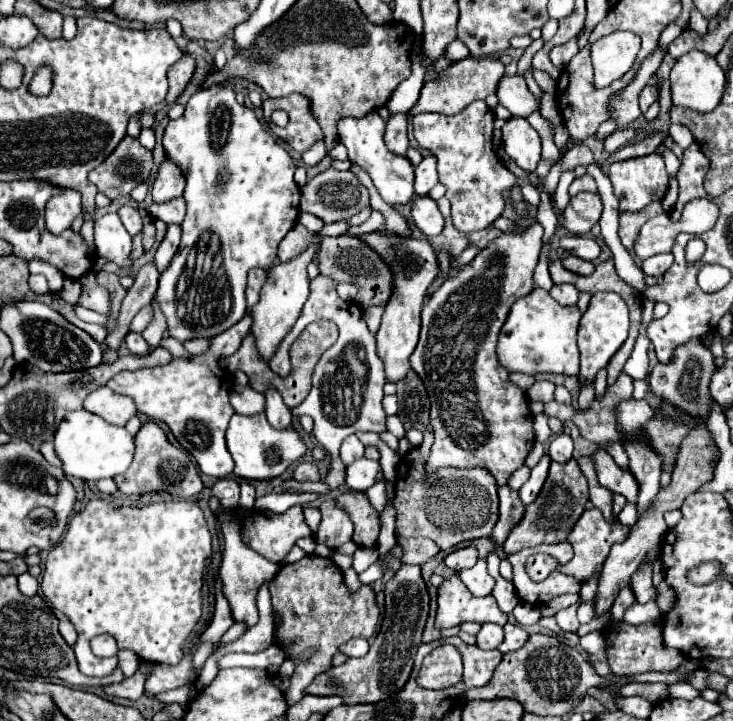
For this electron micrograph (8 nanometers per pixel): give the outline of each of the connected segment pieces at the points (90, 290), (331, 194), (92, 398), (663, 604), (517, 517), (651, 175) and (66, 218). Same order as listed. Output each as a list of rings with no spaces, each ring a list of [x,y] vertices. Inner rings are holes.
[[[87,273],[87,277],[83,277],[83,285],[85,285],[85,291],[81,293],[79,303],[101,315],[111,315],[111,295],[105,287],[101,287],[95,281],[93,273]]]
[[[327,169],[327,171],[315,175],[307,185],[301,187],[299,209],[319,217],[323,223],[335,223],[341,219],[349,219],[351,215],[359,213],[367,205],[369,205],[367,189],[363,185],[359,185],[359,181],[355,179],[355,175],[351,171]]]
[[[99,387],[97,391],[89,393],[83,401],[83,409],[103,417],[111,425],[125,425],[137,413],[133,399],[117,395],[109,387]]]
[[[663,581],[663,583],[659,583],[657,591],[659,591],[659,595],[657,595],[657,605],[659,605],[661,613],[671,611],[671,607],[675,605],[675,591],[673,591],[673,587],[671,587],[667,581]]]
[[[507,485],[499,487],[499,519],[497,519],[497,523],[495,523],[493,533],[489,535],[489,539],[497,547],[501,547],[505,543],[507,535],[511,533],[511,529],[521,523],[523,515],[525,515],[525,505],[521,503],[519,493],[513,491]]]
[[[655,153],[611,163],[609,179],[621,213],[641,211],[651,201],[665,197],[665,161]]]
[[[65,187],[61,193],[53,195],[45,205],[47,229],[59,235],[63,229],[71,227],[73,219],[81,213],[81,195],[77,189]]]

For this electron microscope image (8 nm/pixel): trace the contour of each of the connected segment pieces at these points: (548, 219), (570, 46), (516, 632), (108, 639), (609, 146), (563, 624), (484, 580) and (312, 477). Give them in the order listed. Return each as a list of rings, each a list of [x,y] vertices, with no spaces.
[[[542,190],[538,191],[540,194],[540,204],[537,208],[537,220],[545,229],[542,245],[545,246],[547,243],[549,243],[549,239],[555,231],[555,227],[557,225],[557,217],[553,211],[549,195]]]
[[[581,33],[577,35],[577,37],[573,37],[571,41],[567,41],[565,45],[557,45],[557,47],[553,47],[551,49],[551,53],[549,53],[549,57],[551,57],[551,61],[553,61],[553,65],[555,67],[559,67],[559,69],[563,69],[569,61],[571,61],[571,57],[579,51],[579,37],[581,37]]]
[[[503,625],[503,631],[505,631],[505,637],[503,637],[503,643],[499,645],[499,651],[501,653],[509,653],[509,651],[515,651],[519,647],[523,647],[523,643],[527,641],[527,631],[523,631],[523,627],[519,625]]]
[[[97,635],[93,641],[91,641],[91,649],[97,656],[110,657],[116,655],[118,652],[118,646],[115,639],[110,635]]]
[[[626,128],[624,130],[615,130],[605,139],[604,149],[608,152],[616,152],[624,145],[631,143],[637,134],[634,128]]]
[[[580,598],[575,605],[571,605],[571,607],[565,609],[565,611],[559,611],[559,613],[555,615],[557,625],[559,625],[563,631],[577,631],[577,629],[579,629],[579,621],[577,619],[579,605]]]
[[[479,559],[477,565],[473,565],[471,569],[461,571],[459,577],[461,577],[461,581],[469,587],[469,591],[471,591],[475,597],[491,595],[493,585],[495,585],[495,579],[487,573],[487,563],[485,563],[485,559]]]
[[[301,463],[295,473],[293,473],[293,479],[297,481],[319,481],[321,475],[319,475],[319,467],[315,463]]]

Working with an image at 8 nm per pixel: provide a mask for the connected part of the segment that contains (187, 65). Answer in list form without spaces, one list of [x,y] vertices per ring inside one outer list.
[[[183,55],[167,73],[169,79],[169,93],[167,93],[167,103],[175,103],[179,95],[185,91],[189,85],[193,73],[195,73],[195,59],[191,55]]]

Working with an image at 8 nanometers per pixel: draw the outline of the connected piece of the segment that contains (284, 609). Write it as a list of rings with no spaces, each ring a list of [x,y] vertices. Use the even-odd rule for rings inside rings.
[[[305,555],[301,561],[281,567],[273,583],[269,583],[269,593],[273,611],[279,613],[277,645],[295,663],[291,687],[285,695],[289,703],[297,703],[305,695],[303,687],[307,687],[315,675],[333,667],[333,655],[339,653],[343,643],[353,637],[371,639],[381,619],[381,609],[371,585],[361,585],[357,591],[351,591],[343,581],[343,571],[331,559],[317,555]],[[305,649],[315,649],[315,653],[311,659],[301,661],[299,655]]]

